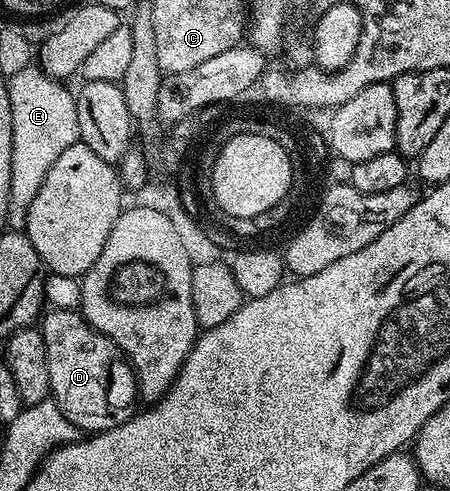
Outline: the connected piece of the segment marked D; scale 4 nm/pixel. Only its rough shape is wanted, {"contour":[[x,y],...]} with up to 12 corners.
{"contour":[[79,309],[38,329],[51,397],[80,432],[138,402],[125,351]]}

